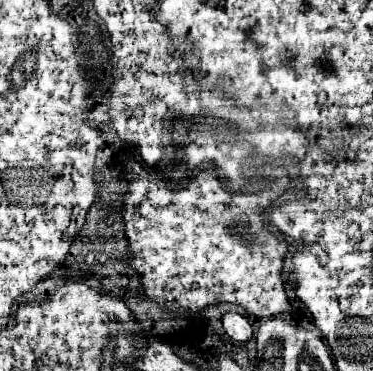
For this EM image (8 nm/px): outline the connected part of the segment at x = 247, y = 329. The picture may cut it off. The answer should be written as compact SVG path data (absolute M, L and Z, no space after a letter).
M227 313L223 317L223 327L225 327L225 333L233 339L233 341L249 341L253 337L253 327L251 323L241 317L239 313Z

